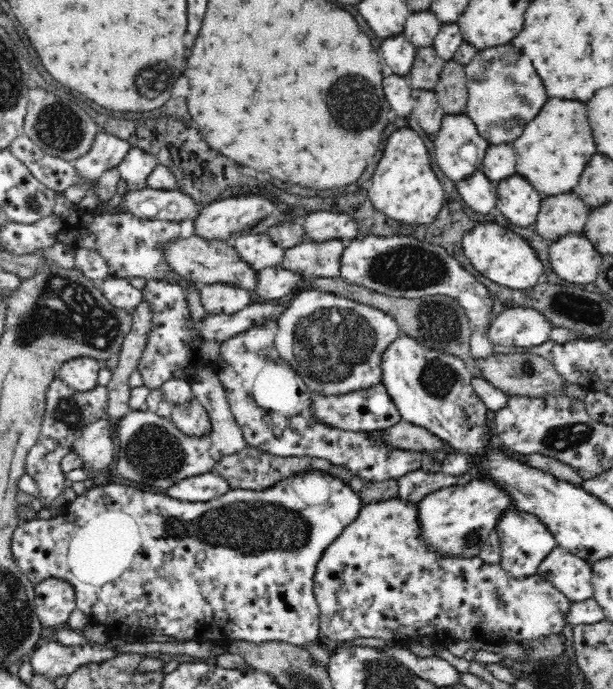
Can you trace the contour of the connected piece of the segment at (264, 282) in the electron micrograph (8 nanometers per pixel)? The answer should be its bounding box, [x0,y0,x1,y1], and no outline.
[254,266,300,302]

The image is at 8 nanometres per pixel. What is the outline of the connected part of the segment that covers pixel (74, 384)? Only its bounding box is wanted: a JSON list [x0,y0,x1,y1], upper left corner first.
[56,358,103,393]

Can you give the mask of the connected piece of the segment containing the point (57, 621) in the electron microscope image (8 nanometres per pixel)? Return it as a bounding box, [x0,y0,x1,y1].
[34,578,76,630]

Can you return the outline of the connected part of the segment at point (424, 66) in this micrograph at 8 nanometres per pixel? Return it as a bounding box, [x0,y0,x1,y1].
[407,47,445,91]

